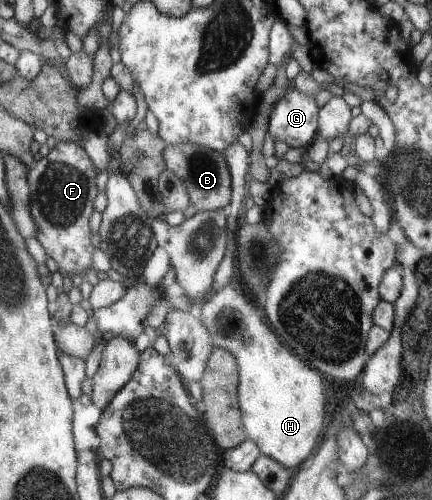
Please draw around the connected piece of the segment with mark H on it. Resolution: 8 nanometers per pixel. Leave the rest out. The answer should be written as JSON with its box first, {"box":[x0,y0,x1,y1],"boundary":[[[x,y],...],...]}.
{"box":[195,271,325,468],"boundary":[[[236,271],[226,285],[203,301],[200,311],[196,311],[195,315],[199,323],[207,329],[212,347],[228,350],[236,358],[236,367],[239,371],[239,409],[243,415],[247,439],[257,445],[260,455],[271,457],[285,468],[297,467],[311,451],[314,451],[317,437],[323,429],[323,417],[325,417],[323,379],[319,371],[312,369],[311,366],[307,367],[292,352],[289,353],[287,347],[281,345],[281,341],[263,321],[263,311],[245,299],[235,281],[237,281]]]}

